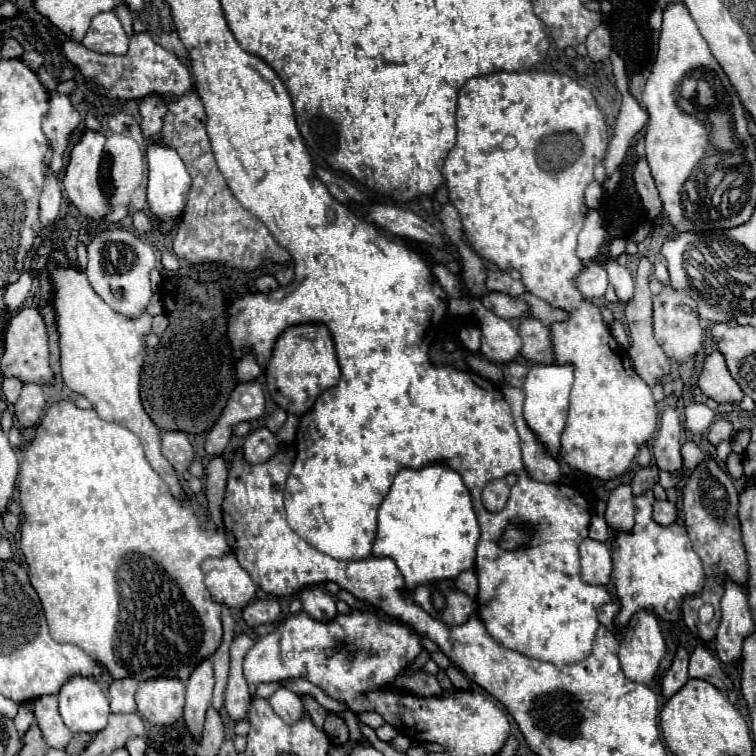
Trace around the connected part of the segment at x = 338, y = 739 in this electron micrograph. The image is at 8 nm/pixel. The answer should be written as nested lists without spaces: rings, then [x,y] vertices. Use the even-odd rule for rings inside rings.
[[[328,713],[326,723],[324,723],[324,731],[332,737],[334,743],[346,743],[348,741],[348,727],[346,727],[346,723],[334,713]]]

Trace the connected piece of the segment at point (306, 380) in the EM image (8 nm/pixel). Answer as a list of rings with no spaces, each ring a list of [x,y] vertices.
[[[300,323],[290,325],[278,339],[272,349],[272,359],[266,367],[266,387],[270,397],[286,411],[296,417],[308,413],[316,397],[336,387],[340,381],[340,365],[336,359],[334,339],[330,329],[324,323]]]

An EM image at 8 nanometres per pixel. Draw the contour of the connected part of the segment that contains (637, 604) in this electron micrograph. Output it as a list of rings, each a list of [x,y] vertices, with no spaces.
[[[652,491],[634,497],[636,505],[636,525],[632,533],[618,533],[612,543],[612,561],[614,561],[614,585],[620,601],[620,611],[614,617],[616,629],[622,629],[630,617],[640,609],[650,609],[660,615],[664,621],[676,621],[680,609],[668,611],[666,605],[670,599],[682,601],[684,595],[700,591],[704,585],[702,561],[694,553],[684,525],[660,527],[652,519]]]

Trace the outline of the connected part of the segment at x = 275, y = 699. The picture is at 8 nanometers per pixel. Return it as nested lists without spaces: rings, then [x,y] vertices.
[[[280,687],[270,699],[268,699],[270,707],[274,709],[276,715],[280,715],[284,721],[294,723],[296,719],[300,719],[304,715],[304,705],[300,701],[300,697],[284,687]]]

